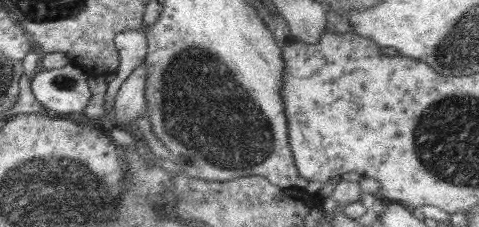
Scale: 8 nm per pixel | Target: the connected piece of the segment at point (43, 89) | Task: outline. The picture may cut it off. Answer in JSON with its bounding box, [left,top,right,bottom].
[31,63,92,114]

